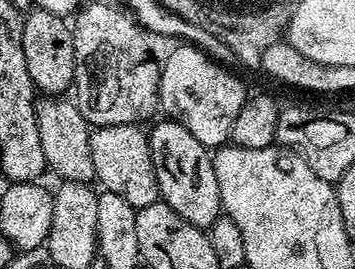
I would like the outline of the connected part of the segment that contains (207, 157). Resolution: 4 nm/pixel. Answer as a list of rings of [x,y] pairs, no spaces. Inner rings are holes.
[[[164,120],[154,130],[148,131],[151,160],[155,164],[157,192],[160,201],[165,202],[187,224],[195,224],[195,228],[208,231],[217,218],[222,217],[221,193],[219,180],[215,176],[213,154],[210,147],[204,146],[183,124],[172,120]]]

